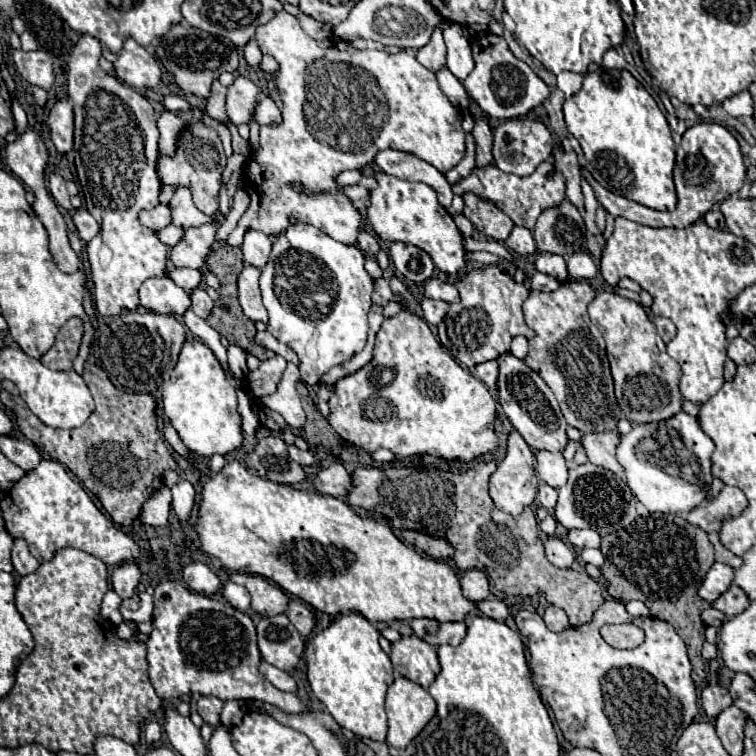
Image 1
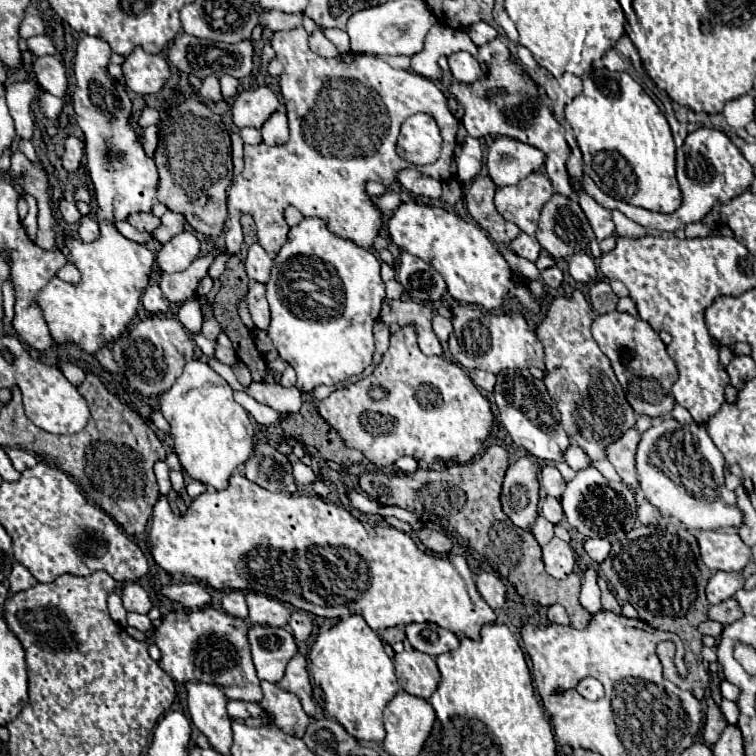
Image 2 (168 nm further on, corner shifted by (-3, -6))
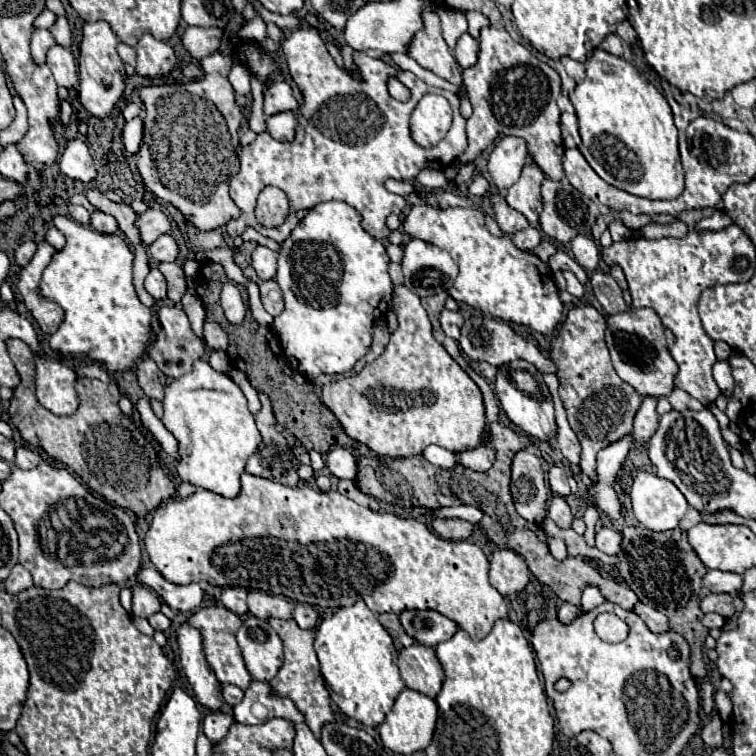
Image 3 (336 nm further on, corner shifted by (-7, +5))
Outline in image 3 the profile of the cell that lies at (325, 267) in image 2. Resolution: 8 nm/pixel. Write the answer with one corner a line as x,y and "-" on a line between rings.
323,202
309,210
291,236
281,244
277,284
285,298
285,310
273,322
273,332
287,356
299,360
299,372
313,380
319,374
341,374
369,352
375,322
385,316
391,304
393,282
387,272
389,256
385,246
363,226
361,214
345,202

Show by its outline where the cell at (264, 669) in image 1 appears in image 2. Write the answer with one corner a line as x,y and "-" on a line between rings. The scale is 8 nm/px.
261,681
261,689
263,689
261,707
265,707
265,711
271,713
273,719
247,719
245,723
247,725
273,723
273,725
281,727
281,731
285,731
285,733
303,737
305,727
311,719
303,711
299,697
295,693
279,687
277,683
269,683
269,681

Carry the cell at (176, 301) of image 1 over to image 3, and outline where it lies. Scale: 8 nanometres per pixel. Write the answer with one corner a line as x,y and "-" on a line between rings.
153,268
147,278
145,278
145,290
155,298
155,300
165,300
167,296
167,282
165,282
165,276

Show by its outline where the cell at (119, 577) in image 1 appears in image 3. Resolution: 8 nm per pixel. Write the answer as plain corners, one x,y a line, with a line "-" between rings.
137,584
131,590
133,590
133,608
131,608
131,614
139,616
139,618
149,618
149,616
153,616
155,612
161,610
159,596
155,592
151,592
149,588

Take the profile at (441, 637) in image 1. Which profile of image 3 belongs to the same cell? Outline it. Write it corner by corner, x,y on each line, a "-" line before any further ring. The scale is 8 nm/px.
405,610
399,614
405,632
419,644
435,648
457,632
457,624
435,610

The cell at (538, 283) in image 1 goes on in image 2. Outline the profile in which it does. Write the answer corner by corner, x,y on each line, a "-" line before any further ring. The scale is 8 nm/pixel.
551,267
551,269
545,269
545,271
541,273
541,279
543,279
543,283
545,283
549,289
559,289
559,285
561,285
561,281
563,281
563,273
561,273
561,269

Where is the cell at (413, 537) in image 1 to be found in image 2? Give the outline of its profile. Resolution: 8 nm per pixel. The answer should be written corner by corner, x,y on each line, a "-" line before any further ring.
423,525
419,531
417,531
417,537
421,539
421,543
429,549
429,551
433,551
433,553
449,553
451,551
451,547
453,547
453,543
451,543
451,539
445,535
445,531
437,531
435,527
431,527
431,525

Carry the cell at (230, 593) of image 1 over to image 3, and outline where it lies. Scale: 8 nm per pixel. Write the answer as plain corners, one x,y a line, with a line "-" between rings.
225,588
221,594
221,604
239,616
243,616
247,612
245,600
247,600
247,590
243,590
243,588

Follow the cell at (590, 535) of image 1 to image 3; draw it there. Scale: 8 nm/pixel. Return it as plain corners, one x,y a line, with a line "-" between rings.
601,528
595,536
595,546
605,554
619,554
621,552
621,534
613,528

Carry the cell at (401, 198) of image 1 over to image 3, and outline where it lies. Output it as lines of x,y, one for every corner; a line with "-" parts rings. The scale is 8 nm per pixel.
417,204
411,206
405,222
403,222
403,230
411,236
411,238
419,238
423,242
435,244
441,250
449,252
451,258
455,260
455,264
459,266
459,276
455,278
453,288
449,288
449,294
457,300
457,302
465,302
471,308
477,308
497,320
509,322
509,324
519,324
519,326
527,326
539,334
551,334
557,324
563,318
563,302
559,298
559,288
553,282
553,274
551,268
541,262
535,254
519,250
509,234
503,236
493,236
489,234
489,230
483,224
483,212
475,210
475,208
435,208
431,204

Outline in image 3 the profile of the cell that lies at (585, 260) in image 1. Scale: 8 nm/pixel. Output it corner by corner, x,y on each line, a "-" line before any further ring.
575,236
571,240
571,250
575,260
585,268
585,270
595,270
599,264
599,248
589,236

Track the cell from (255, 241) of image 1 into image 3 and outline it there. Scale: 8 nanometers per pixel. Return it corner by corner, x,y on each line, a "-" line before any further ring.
257,246
253,250
251,264
261,280
271,280
271,278
275,278
275,272
277,272
277,252
273,252
265,246

